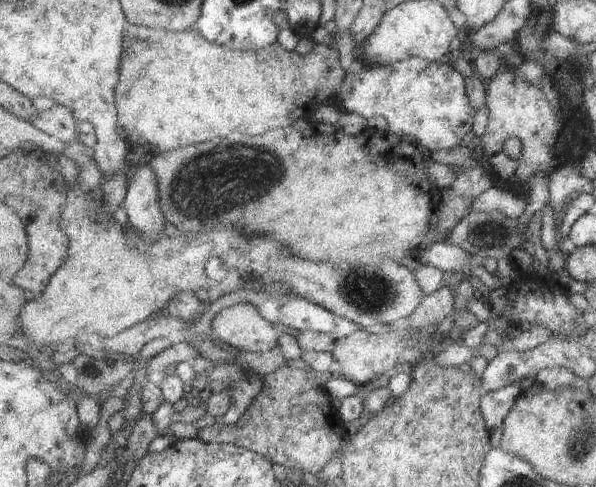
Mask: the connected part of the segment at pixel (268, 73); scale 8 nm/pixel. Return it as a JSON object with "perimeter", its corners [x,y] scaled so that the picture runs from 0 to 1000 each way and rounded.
{"perimeter":[[[218,51],[208,70],[208,115],[203,123],[200,175],[193,183],[195,220],[200,228],[198,265],[200,277],[218,296],[233,296],[248,300],[257,310],[285,312],[300,308],[315,300],[332,298],[359,290],[359,283],[379,283],[386,271],[403,267],[406,275],[433,279],[445,275],[450,267],[488,261],[490,251],[500,244],[515,244],[525,248],[525,240],[537,218],[547,218],[564,209],[570,189],[577,179],[577,164],[582,160],[584,148],[577,148],[574,131],[570,131],[570,115],[564,99],[554,99],[544,90],[530,92],[523,111],[508,115],[500,107],[483,107],[468,90],[466,82],[453,94],[446,94],[443,103],[389,103],[383,94],[366,94],[349,86],[339,70],[332,66],[279,66],[275,57],[238,57],[238,53]]]}

